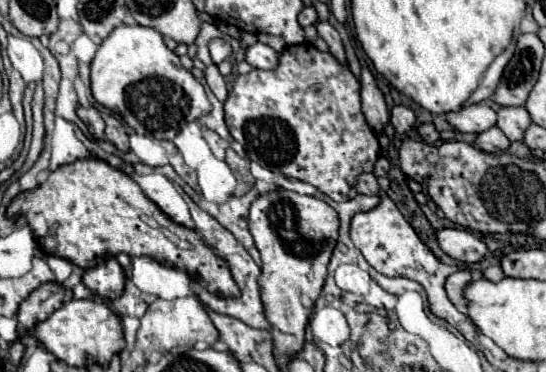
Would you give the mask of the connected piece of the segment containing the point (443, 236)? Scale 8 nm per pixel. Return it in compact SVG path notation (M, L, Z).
M443 228L437 232L437 240L443 252L465 264L481 262L489 252L485 242L465 228Z

